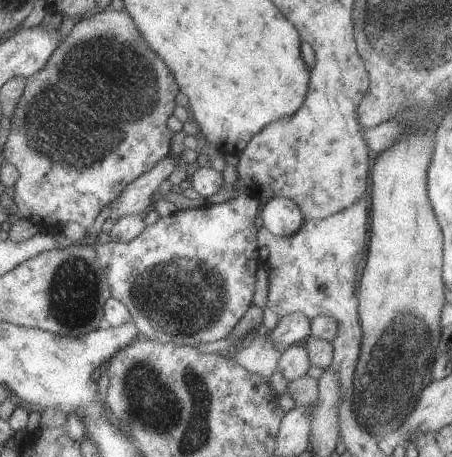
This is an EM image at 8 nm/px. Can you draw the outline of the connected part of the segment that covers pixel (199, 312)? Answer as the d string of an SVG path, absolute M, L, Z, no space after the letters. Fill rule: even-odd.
M243 191L224 203L205 203L196 209L183 209L171 216L161 217L135 240L97 243L101 268L109 278L113 297L129 308L142 337L165 344L192 347L229 337L252 308L256 297L262 245L259 239L260 229L255 220L259 216L262 202L259 196Z

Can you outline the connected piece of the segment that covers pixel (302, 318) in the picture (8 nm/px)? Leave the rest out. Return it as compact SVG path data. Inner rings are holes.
M290 314L280 319L276 327L266 333L275 346L285 352L294 344L304 344L312 336L312 319L306 314Z

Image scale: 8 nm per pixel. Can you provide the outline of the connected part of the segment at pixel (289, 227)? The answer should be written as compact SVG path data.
M285 196L272 198L263 207L260 216L264 225L277 236L297 234L307 220L299 202Z

